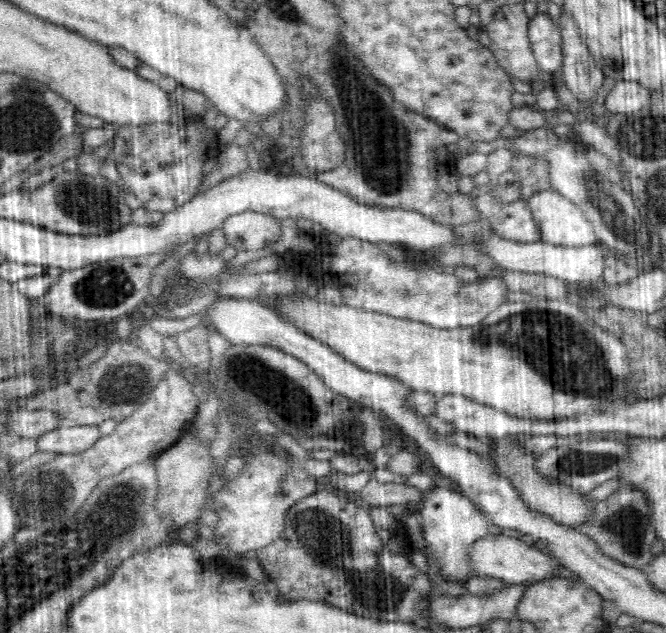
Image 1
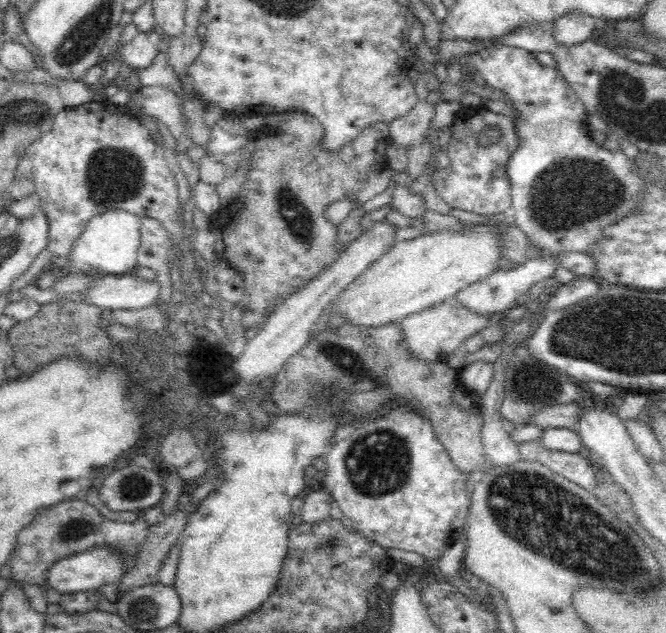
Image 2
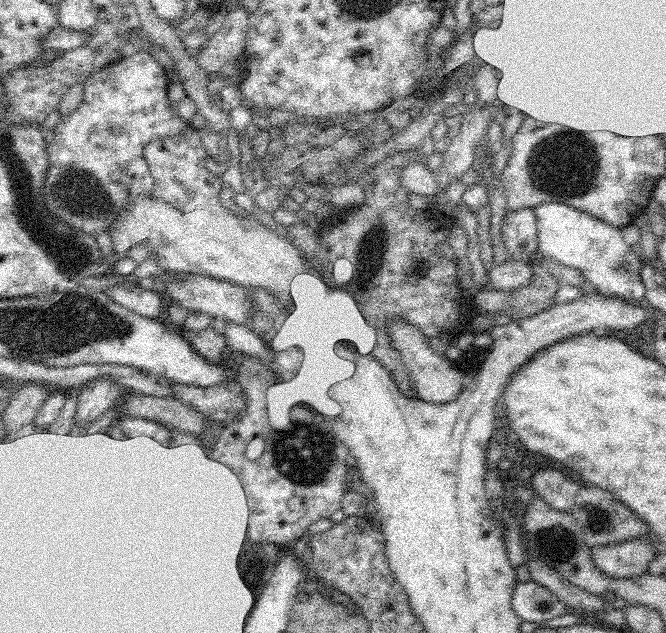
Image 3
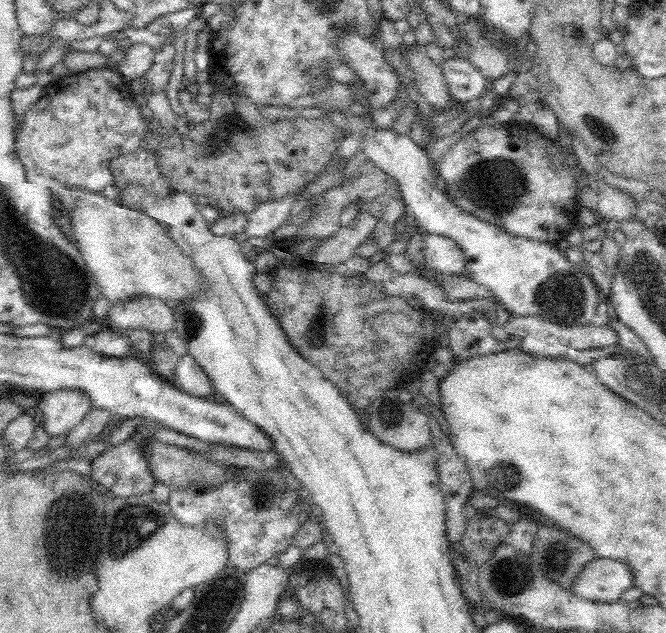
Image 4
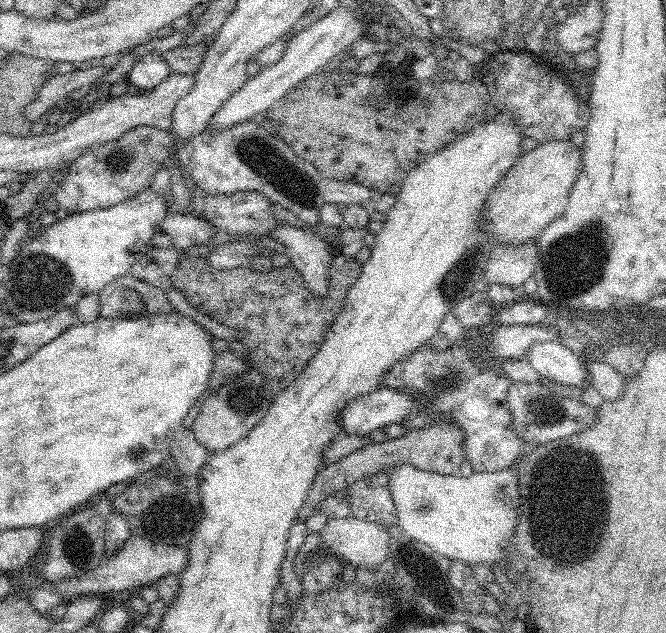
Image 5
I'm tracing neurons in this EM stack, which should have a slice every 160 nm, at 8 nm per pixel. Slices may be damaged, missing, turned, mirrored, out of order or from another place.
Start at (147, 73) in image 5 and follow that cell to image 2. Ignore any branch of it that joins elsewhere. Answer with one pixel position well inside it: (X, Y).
(140, 53)

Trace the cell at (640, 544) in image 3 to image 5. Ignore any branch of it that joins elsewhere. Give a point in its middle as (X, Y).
(13, 550)

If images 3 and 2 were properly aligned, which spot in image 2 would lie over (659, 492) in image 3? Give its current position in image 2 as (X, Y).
(20, 500)

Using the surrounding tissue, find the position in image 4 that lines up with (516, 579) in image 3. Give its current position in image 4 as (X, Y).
(476, 612)

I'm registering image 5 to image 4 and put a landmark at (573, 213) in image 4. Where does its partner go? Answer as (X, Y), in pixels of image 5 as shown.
(38, 196)

